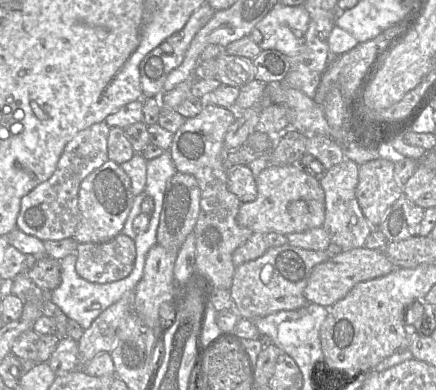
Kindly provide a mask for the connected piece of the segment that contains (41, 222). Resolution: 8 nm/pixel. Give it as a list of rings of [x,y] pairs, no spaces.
[[[105,121],[78,132],[65,146],[52,176],[24,195],[17,217],[17,228],[42,241],[73,238],[80,222],[79,188],[93,170],[108,160],[107,141],[111,127]]]

